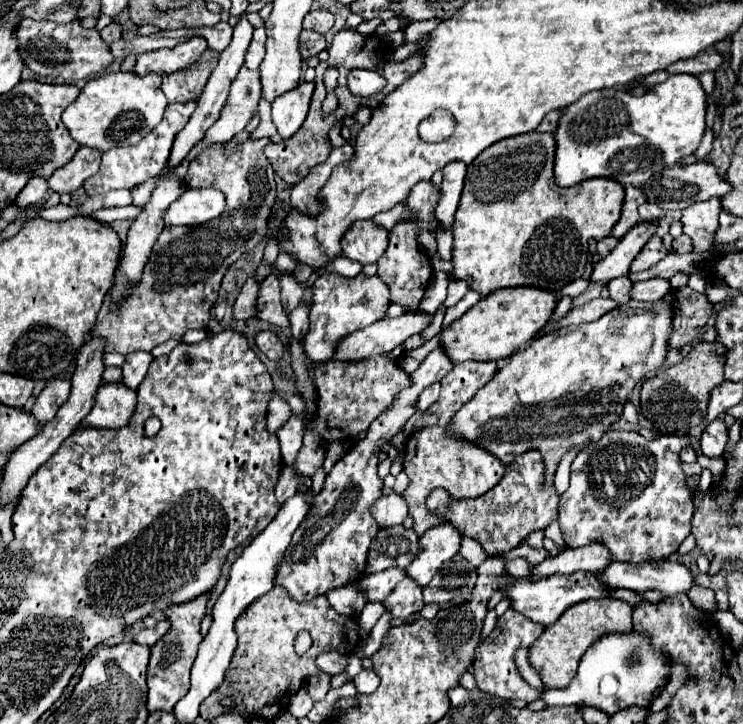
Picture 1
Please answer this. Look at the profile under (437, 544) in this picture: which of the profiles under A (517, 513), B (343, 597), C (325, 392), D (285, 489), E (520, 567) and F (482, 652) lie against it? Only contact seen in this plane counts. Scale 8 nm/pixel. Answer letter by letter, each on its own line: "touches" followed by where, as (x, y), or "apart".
A: touches (455, 526)
B: apart
C: apart
D: apart
E: apart
F: apart

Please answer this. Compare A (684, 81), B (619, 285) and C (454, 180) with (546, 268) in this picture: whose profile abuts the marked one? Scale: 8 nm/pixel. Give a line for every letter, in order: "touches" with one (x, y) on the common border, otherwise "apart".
A: touches (579, 182)
B: apart
C: touches (460, 196)

